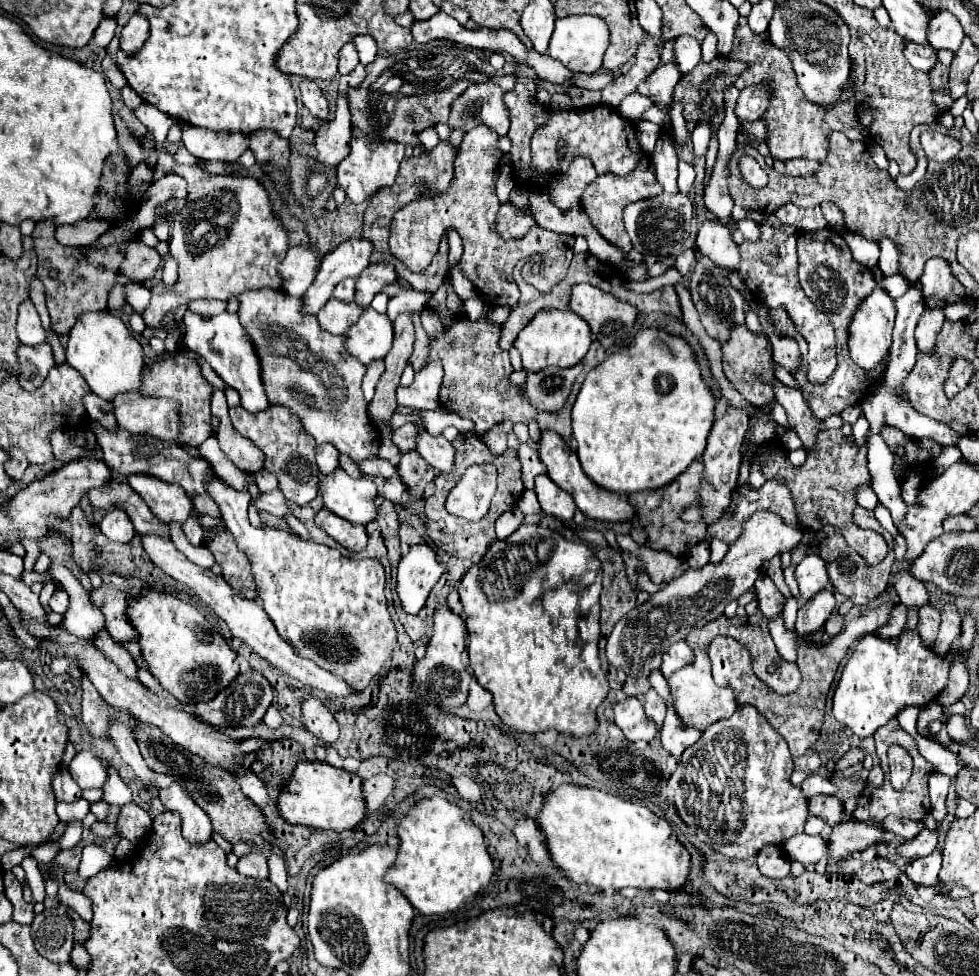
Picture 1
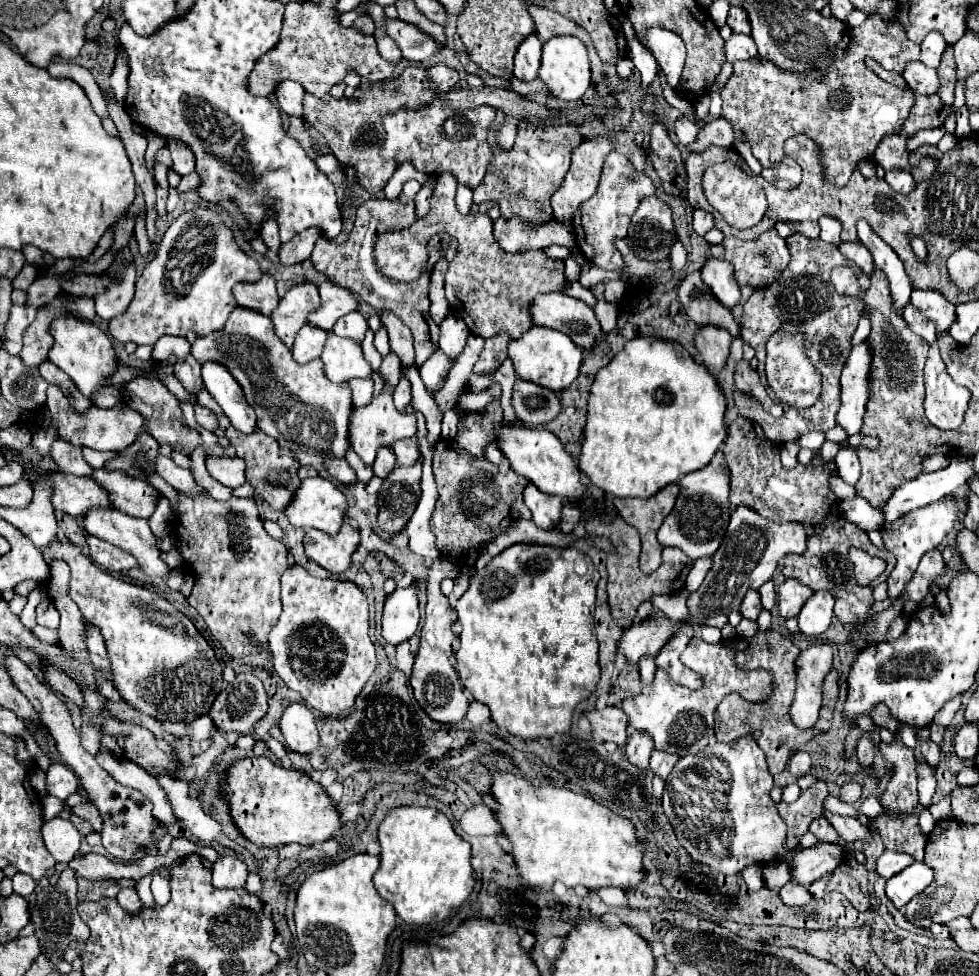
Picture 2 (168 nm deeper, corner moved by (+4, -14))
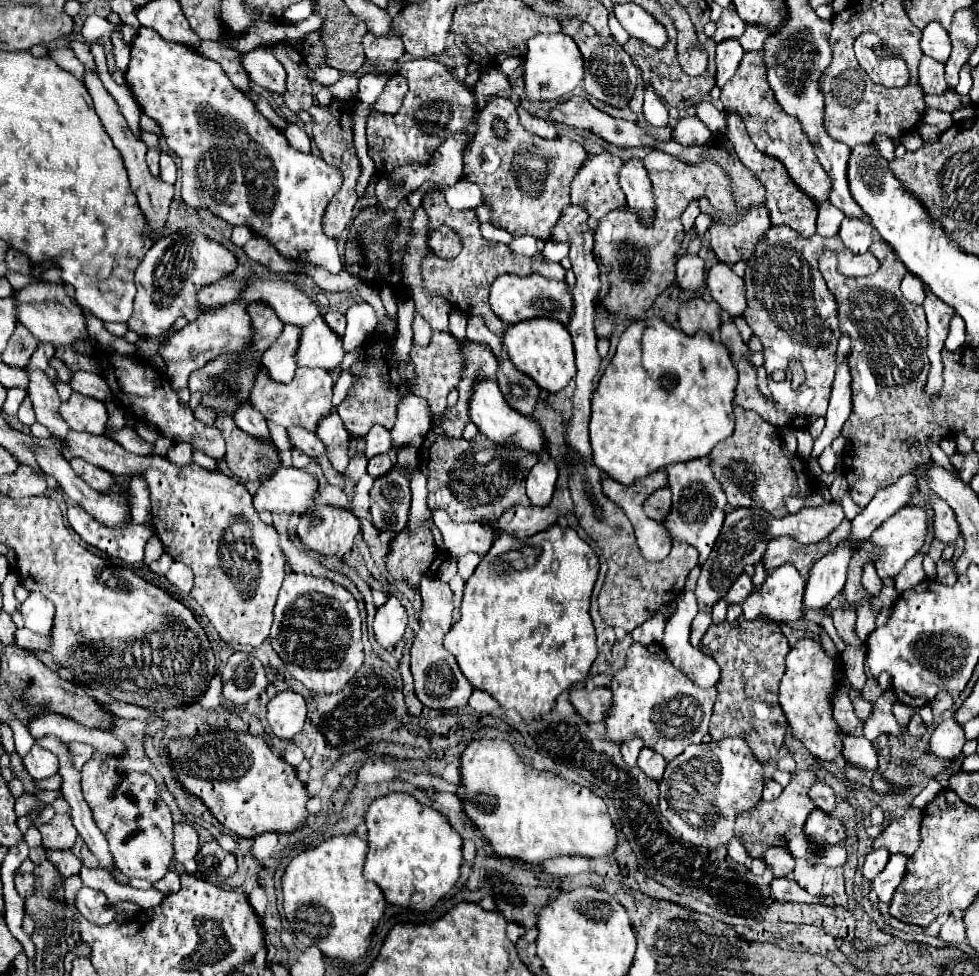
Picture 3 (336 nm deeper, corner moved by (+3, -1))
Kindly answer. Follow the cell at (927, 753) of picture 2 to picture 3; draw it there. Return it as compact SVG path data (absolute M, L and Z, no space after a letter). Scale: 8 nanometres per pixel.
M913 713L913 715L911 715L911 721L909 721L909 725L907 725L907 731L909 731L913 737L921 737L921 735L927 731L927 725L923 723L923 719L921 719L919 713Z

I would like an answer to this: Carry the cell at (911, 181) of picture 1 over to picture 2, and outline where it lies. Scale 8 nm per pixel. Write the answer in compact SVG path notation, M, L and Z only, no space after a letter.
M900 168L888 170L886 176L884 176L884 180L886 180L896 192L902 192L902 194L912 192L912 190L914 190L914 184L916 184L914 178L912 178L912 174L910 174L908 170L900 170Z

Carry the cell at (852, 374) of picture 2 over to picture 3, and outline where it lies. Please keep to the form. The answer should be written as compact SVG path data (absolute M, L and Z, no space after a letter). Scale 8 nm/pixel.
M845 357L843 363L837 365L835 381L833 381L833 391L829 399L829 411L825 415L825 429L819 439L815 439L815 447L811 457L819 457L827 445L841 433L843 423L849 419L851 413L851 369L849 369L849 359Z

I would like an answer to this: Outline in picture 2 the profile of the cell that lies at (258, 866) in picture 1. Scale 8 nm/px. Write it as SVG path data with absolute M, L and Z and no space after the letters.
M220 856L212 862L212 884L216 888L242 888L246 872L246 864L236 856Z

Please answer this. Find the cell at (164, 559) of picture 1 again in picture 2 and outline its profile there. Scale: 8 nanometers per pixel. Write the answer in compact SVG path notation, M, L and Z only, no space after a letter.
M90 508L84 516L82 516L82 526L88 534L106 540L130 554L134 554L142 566L142 570L150 576L158 576L162 580L166 580L170 576L170 568L160 560L160 550L156 548L156 538L152 534L152 530L148 528L146 520L138 520L132 516L126 516L114 508Z

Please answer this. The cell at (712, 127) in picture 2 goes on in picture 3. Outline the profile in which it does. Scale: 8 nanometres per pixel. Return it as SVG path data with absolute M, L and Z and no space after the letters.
M683 117L673 129L673 139L683 145L703 145L711 139L711 129L699 117Z

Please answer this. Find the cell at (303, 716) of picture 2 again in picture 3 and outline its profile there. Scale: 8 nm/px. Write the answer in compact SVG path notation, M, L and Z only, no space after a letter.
M293 691L277 693L267 703L267 721L279 739L291 741L303 731L303 725L307 721L305 699Z

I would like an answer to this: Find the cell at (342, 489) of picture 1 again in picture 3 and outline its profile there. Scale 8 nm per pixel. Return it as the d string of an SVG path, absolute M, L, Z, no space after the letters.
M281 467L261 483L253 505L257 511L303 515L315 505L317 493L319 481L315 475L295 467Z

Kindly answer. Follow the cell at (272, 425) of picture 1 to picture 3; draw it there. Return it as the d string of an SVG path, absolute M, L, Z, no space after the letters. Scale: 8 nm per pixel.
M219 415L217 427L225 437L225 461L235 477L245 481L263 481L267 475L273 475L275 469L281 467L279 451L271 441L255 439L239 431L229 415Z

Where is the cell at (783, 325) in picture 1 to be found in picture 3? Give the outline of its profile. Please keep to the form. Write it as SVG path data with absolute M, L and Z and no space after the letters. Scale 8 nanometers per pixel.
M787 225L771 227L765 239L757 245L753 257L747 261L745 289L747 289L747 309L743 319L749 323L753 333L763 343L763 355L773 359L795 359L805 369L805 383L793 394L783 396L781 401L767 399L757 387L757 369L747 357L737 363L739 385L735 389L735 403L743 409L757 411L765 421L775 427L795 427L805 429L819 417L825 417L827 403L831 395L831 383L835 375L835 351L841 337L837 303L817 267L817 259L823 251L835 251L839 257L839 271L855 277L873 275L879 269L879 261L871 255L855 255L843 247L843 241L835 237L813 235L805 239Z

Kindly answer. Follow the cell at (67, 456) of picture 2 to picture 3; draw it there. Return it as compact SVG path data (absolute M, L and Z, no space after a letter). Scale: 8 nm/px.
M29 369L29 387L27 387L27 397L33 403L37 421L43 423L53 437L65 439L70 431L63 417L59 415L61 401L57 397L57 391L53 387L53 381L47 377L45 371L39 369Z

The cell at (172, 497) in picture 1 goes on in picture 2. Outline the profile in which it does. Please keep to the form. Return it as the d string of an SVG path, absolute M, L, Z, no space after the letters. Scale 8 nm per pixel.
M104 468L94 470L90 478L94 478L98 486L102 486L108 492L108 500L116 510L144 520L152 516L160 492L148 482L132 478L124 472L110 472Z

